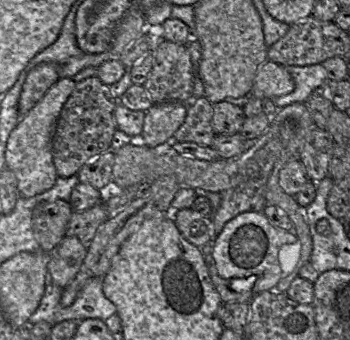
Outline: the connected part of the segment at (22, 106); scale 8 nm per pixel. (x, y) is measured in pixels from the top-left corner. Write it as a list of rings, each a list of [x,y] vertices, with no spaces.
[[[50,63],[39,64],[28,73],[18,101],[19,120],[27,115],[59,79],[56,66]]]

